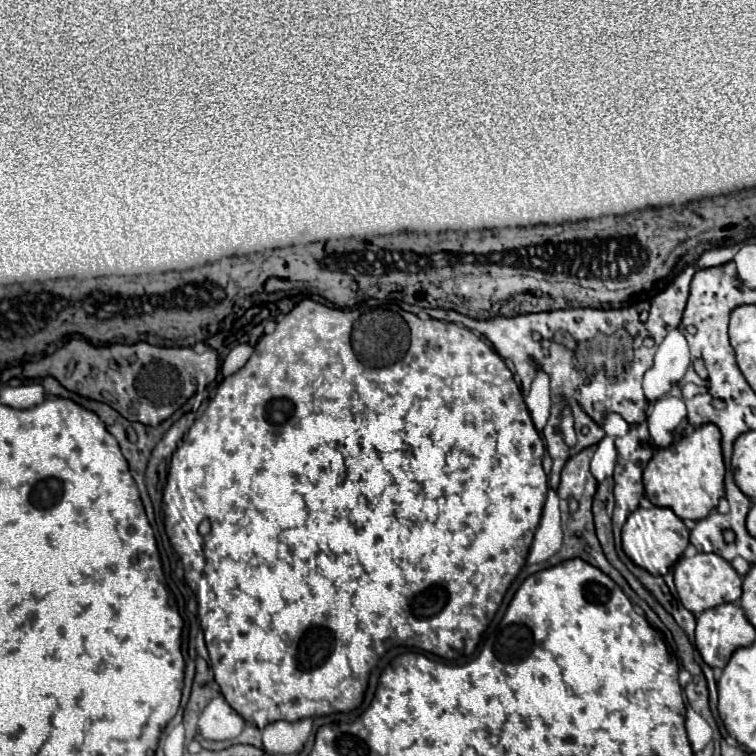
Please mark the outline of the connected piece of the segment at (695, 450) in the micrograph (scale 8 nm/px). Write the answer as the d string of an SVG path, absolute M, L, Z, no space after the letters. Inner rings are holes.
M704 423L698 429L692 431L692 435L686 435L684 439L680 439L678 443L672 443L668 447L660 447L656 449L654 457L650 459L650 463L644 469L644 489L646 489L646 497L652 501L652 505L658 507L670 507L680 519L704 519L706 515L710 515L710 511L716 509L718 499L724 497L724 461L720 457L720 429L714 423Z

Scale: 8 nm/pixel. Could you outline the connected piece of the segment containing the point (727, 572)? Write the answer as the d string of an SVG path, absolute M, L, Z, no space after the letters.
M690 553L680 557L674 565L674 585L680 603L692 613L702 613L722 603L736 603L742 595L742 577L716 553Z

